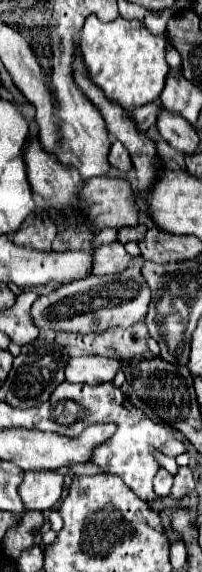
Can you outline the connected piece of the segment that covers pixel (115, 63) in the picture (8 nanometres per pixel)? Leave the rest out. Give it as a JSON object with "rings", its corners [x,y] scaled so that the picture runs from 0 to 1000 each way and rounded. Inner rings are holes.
{"rings":[[[436,28],[396,59],[386,87],[436,122],[436,136],[515,161],[515,168],[584,178],[614,192],[663,192],[792,171],[832,129],[832,112],[812,105],[822,73],[822,63],[743,59],[693,35],[574,31],[554,38],[505,38]]]}

